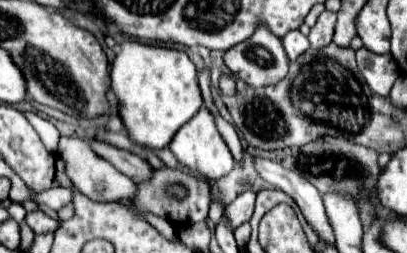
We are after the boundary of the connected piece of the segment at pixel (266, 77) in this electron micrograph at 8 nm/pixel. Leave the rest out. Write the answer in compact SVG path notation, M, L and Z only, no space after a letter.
M257 28L257 32L249 40L229 48L223 56L223 62L233 76L241 78L245 84L249 84L253 88L273 86L273 84L281 82L287 76L287 68L289 68L289 60L287 60L287 54L283 50L281 40L265 28Z

